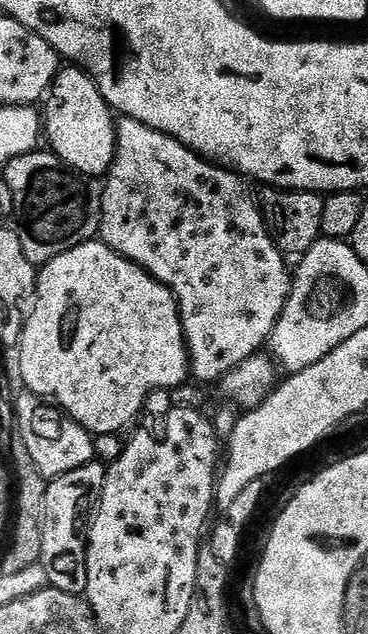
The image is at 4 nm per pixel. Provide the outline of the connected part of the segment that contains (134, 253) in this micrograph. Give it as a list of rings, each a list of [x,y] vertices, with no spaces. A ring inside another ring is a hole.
[[[125,118],[117,121],[118,126],[118,149],[114,155],[114,165],[111,166],[104,183],[106,188],[102,193],[102,226],[100,239],[112,250],[116,250],[124,258],[128,258],[133,264],[139,264],[151,276],[157,278],[161,284],[168,286],[172,294],[178,300],[178,312],[182,316],[182,329],[186,335],[186,350],[190,354],[190,376],[199,385],[210,386],[210,383],[221,381],[240,362],[244,362],[249,356],[257,356],[263,351],[264,345],[269,341],[272,330],[280,318],[280,314],[286,309],[286,303],[290,297],[291,269],[286,269],[287,257],[279,250],[277,242],[271,236],[266,227],[266,217],[263,209],[254,201],[252,193],[246,189],[247,181],[237,172],[229,168],[220,168],[217,164],[211,164],[203,156],[198,156],[191,148],[176,142],[168,134],[160,130],[152,130],[144,122],[136,122]]]

